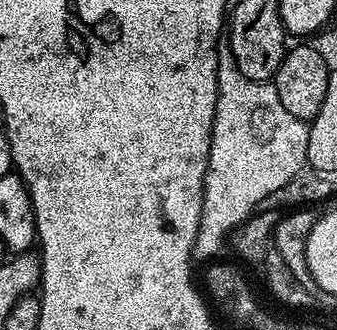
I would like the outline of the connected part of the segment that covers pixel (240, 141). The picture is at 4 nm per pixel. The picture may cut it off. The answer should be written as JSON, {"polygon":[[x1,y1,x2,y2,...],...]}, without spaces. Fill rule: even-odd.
{"polygon":[[219,45,216,120,212,124,200,228,194,237,193,257,197,261,199,258,206,264,217,259,234,229,246,222,272,192,284,188,304,169,309,135,309,125,280,104,273,81,248,80,240,72,230,45]]}

